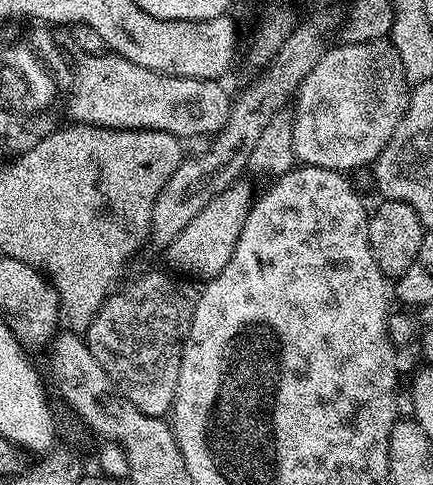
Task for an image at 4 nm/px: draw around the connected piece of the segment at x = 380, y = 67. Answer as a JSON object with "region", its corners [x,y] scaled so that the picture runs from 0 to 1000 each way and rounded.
{"region":[[[901,82],[855,85],[797,93],[790,89],[758,99],[746,120],[704,155],[691,173],[691,188],[677,202],[681,233],[672,241],[677,262],[677,311],[684,334],[732,346],[760,346],[785,353],[855,342],[875,326],[885,297],[898,289],[905,270],[926,254],[940,227],[945,171],[926,138],[926,122]]]}

